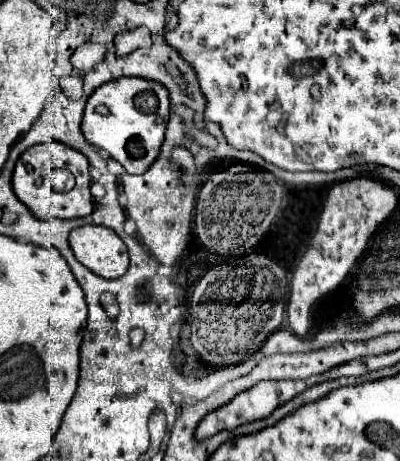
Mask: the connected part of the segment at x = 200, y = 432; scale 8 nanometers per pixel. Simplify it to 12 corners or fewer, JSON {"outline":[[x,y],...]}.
{"outline":[[263,380],[209,412],[195,440],[269,416],[307,384]]}

